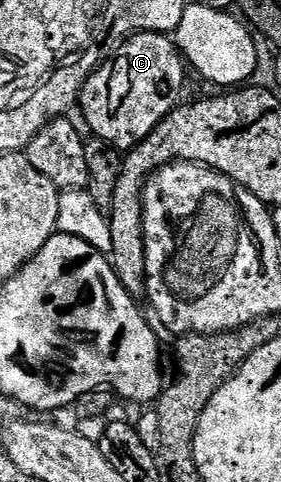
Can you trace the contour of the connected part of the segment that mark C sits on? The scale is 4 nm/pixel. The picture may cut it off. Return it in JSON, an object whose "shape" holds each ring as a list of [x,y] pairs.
{"shape":[[[136,31],[130,39],[124,41],[115,54],[104,58],[99,68],[85,81],[85,85],[79,94],[78,110],[83,110],[83,119],[87,122],[90,134],[97,139],[104,139],[109,145],[113,145],[119,152],[126,153],[136,147],[170,111],[177,106],[179,94],[183,91],[183,82],[187,79],[188,68],[185,60],[179,54],[174,38],[162,31]]]}

